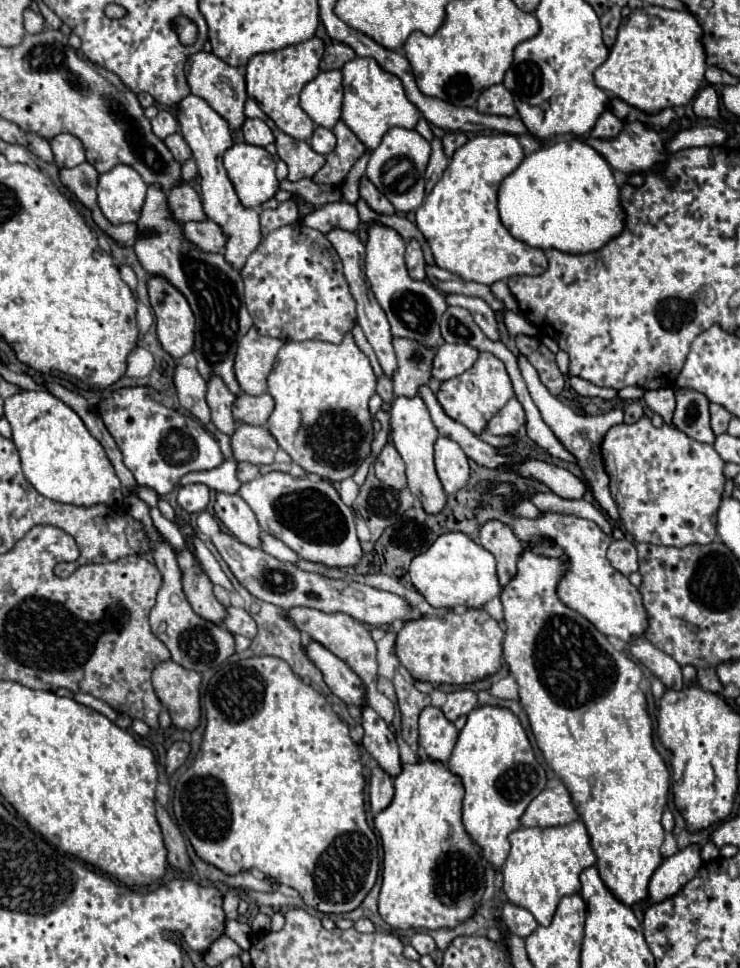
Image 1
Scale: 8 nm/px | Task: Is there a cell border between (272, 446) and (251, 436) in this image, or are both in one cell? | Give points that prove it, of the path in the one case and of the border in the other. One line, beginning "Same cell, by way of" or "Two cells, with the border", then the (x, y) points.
Same cell, by way of (261, 439)

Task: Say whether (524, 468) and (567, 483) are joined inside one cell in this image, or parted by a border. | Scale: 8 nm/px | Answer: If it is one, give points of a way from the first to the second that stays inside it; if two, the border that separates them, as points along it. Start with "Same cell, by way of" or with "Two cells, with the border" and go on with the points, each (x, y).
Same cell, by way of (546, 471)

